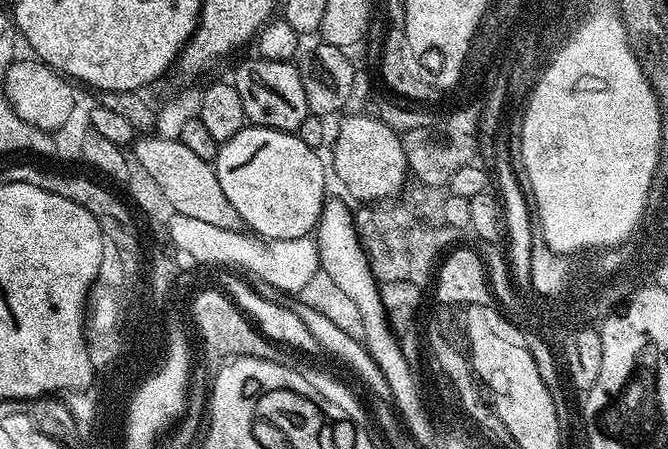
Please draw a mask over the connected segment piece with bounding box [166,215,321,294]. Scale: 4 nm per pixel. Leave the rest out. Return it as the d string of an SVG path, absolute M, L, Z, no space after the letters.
M173 215L172 221L166 226L167 236L175 238L175 236L188 236L188 244L190 246L190 255L193 253L200 257L200 264L229 264L232 268L247 268L249 277L261 280L262 282L270 282L270 286L278 286L278 290L286 290L293 294L303 293L303 288L315 278L316 272L321 271L320 255L318 254L318 246L315 239L311 235L302 238L286 238L285 240L269 240L261 242L259 239L253 238L251 235L246 236L245 231L235 232L234 230L226 230L222 226L210 226L207 222L198 222L194 218L186 218L185 216Z

